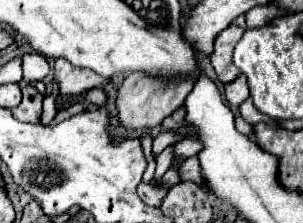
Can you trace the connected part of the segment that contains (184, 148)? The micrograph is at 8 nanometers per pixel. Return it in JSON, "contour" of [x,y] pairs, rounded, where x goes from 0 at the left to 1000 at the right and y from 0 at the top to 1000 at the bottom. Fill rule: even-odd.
{"contour":[[[627,614],[594,623],[594,632],[568,641],[561,659],[568,659],[568,677],[574,677],[574,713],[587,713],[587,704],[607,704],[607,713],[614,713],[614,704],[634,704],[634,695],[647,695],[647,686],[667,668],[667,650],[660,650],[653,632],[627,623]]]}

